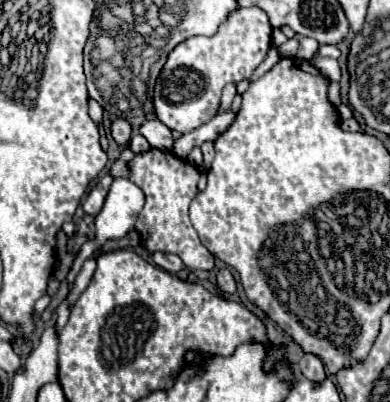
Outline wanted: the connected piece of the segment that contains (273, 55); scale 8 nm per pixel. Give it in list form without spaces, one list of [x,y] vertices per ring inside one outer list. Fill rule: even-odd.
[[[272,47],[269,50],[268,56],[264,62],[262,62],[262,64],[260,64],[260,66],[254,70],[254,74],[250,76],[250,82],[256,82],[258,78],[262,78],[262,76],[264,76],[264,74],[266,74],[266,72],[268,72],[268,70],[270,70],[270,68],[272,68],[272,66],[274,66],[279,61],[279,59],[280,58],[276,49]]]

